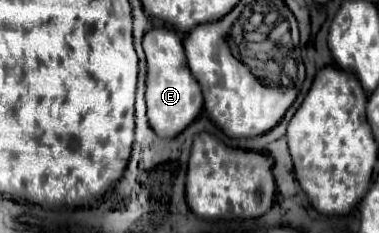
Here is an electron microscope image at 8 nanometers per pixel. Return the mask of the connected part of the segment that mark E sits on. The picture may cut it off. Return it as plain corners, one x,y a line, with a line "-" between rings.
154,27
144,35
144,53
148,61
148,79
146,79
146,105
148,121
156,135
164,139
174,139
182,133
202,109
202,91
196,79
192,79
186,67
186,55
182,39
176,31
168,27

